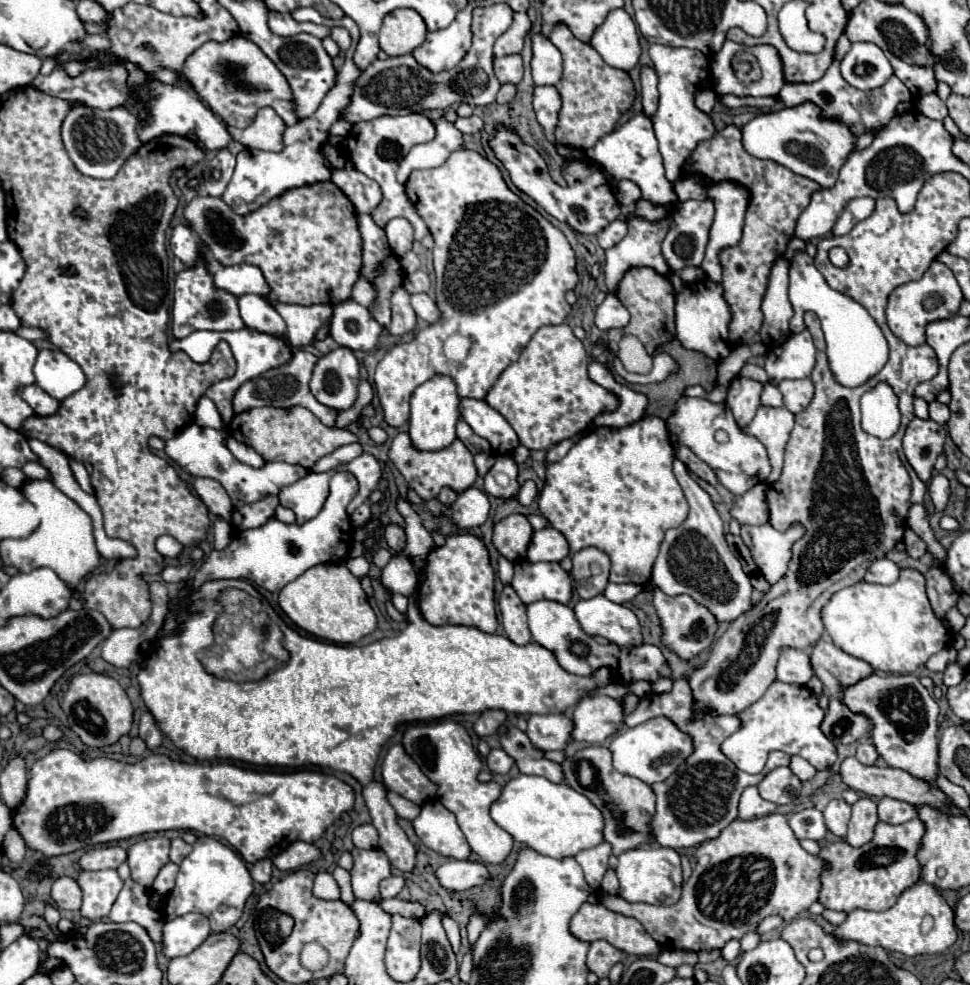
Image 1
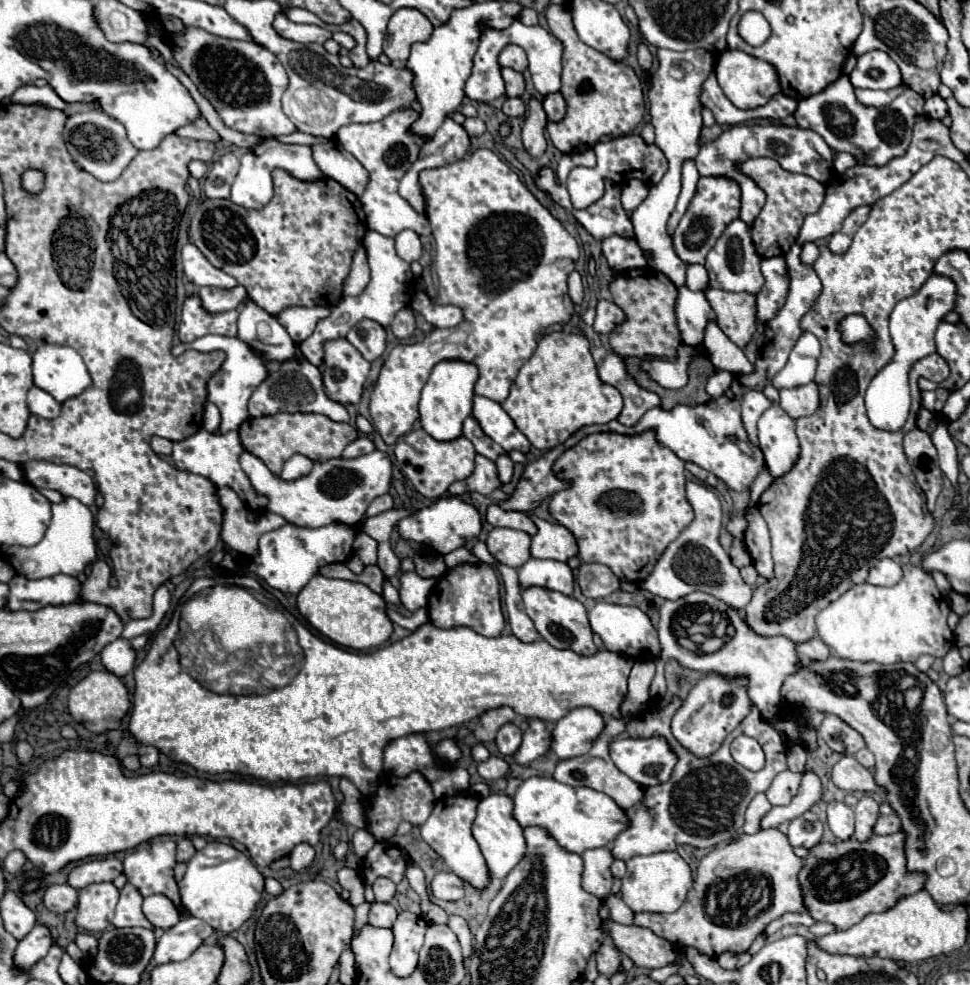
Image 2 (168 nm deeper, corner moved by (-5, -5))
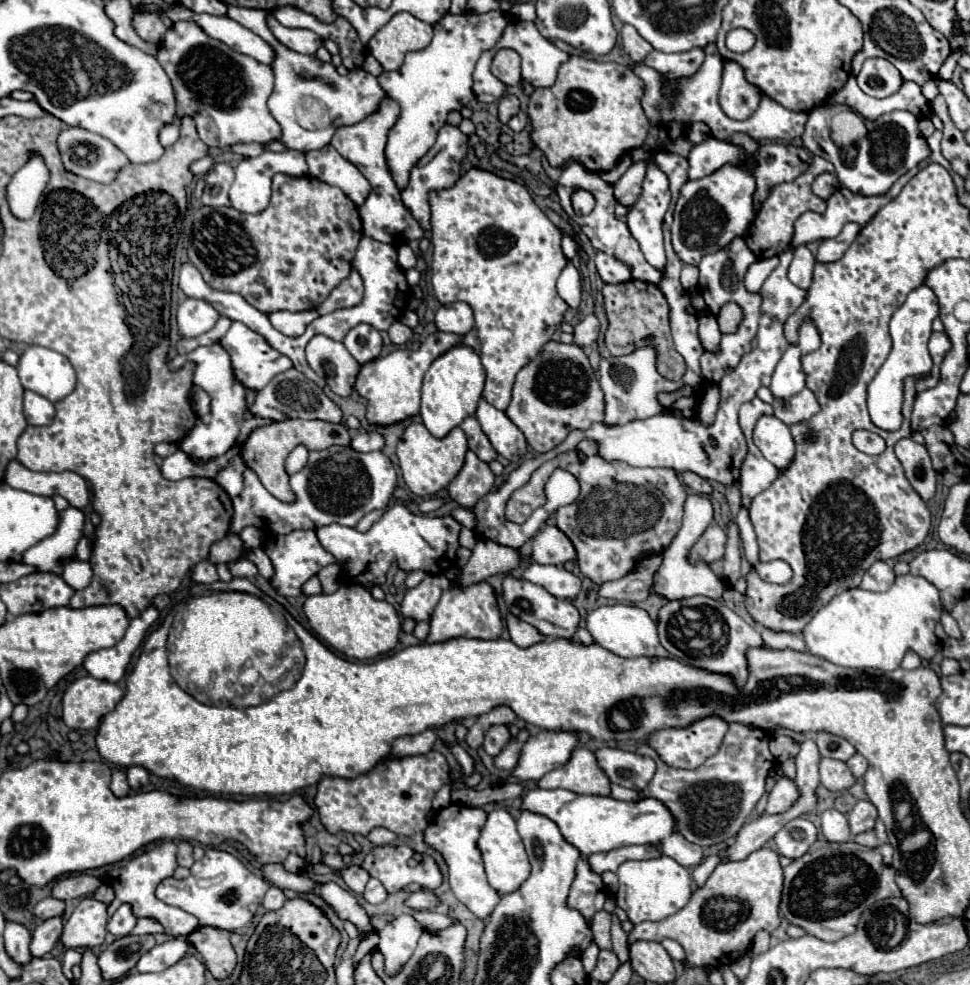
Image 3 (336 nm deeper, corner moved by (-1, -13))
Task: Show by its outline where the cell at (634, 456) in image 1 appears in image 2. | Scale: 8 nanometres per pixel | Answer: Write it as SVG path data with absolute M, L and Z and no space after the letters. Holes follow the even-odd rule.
M651 430L637 436L621 436L615 432L589 434L555 460L553 472L571 480L571 488L551 496L551 516L575 536L583 562L605 564L623 582L641 584L651 574L665 548L693 520L691 504L685 498L685 462L675 458L671 450L659 446Z

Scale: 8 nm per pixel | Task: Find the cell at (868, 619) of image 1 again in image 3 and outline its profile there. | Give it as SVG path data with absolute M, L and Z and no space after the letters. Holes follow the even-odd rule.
M897 576L895 584L883 592L867 592L861 588L845 590L823 606L805 626L803 636L811 654L847 668L879 668L897 670L903 656L913 650L923 660L931 660L941 644L935 636L943 606L939 592L921 576Z

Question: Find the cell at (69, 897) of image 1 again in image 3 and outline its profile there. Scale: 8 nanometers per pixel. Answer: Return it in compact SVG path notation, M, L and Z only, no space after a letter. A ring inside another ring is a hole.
M49 896L49 898L41 900L41 902L35 906L33 914L35 914L37 918L47 920L47 918L61 916L61 914L63 914L63 910L65 910L65 902L63 902L63 900L57 900L57 898L53 898L53 896Z

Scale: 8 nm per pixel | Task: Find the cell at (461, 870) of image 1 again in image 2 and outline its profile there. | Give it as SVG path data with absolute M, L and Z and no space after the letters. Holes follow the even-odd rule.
M441 872L437 874L431 884L431 894L439 900L459 900L463 898L463 880L459 876L455 876L453 872Z

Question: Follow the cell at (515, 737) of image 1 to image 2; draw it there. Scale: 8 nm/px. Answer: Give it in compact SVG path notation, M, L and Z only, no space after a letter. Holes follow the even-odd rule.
M503 724L499 728L499 732L497 732L495 744L497 744L497 748L499 748L499 752L503 756L511 756L519 748L521 738L523 738L523 734L521 734L521 730L515 724Z

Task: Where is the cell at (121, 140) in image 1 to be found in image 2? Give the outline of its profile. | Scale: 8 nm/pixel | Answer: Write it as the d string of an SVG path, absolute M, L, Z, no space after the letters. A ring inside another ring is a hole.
M95 108L83 110L79 114L71 114L63 128L63 138L65 138L65 146L71 154L71 158L85 172L93 174L97 180L103 180L103 182L111 182L111 180L119 178L121 172L129 166L129 162L137 154L135 146L131 146L127 134L125 134L123 126L119 122L115 122L113 118L107 118L107 114L103 114L101 110L95 110Z

